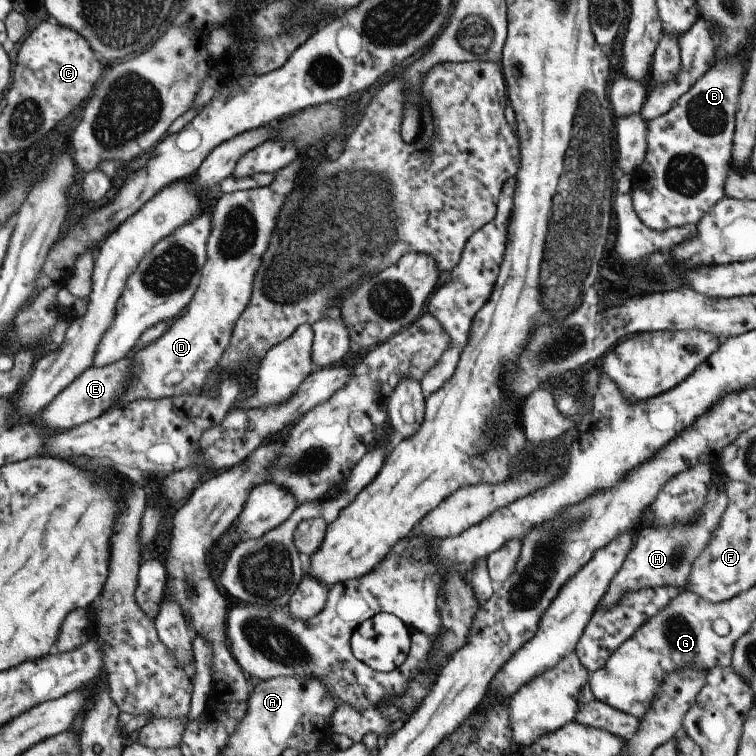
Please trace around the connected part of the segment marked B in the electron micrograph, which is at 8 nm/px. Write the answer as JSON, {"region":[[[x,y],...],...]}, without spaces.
{"region":[[[752,40],[742,45],[737,57],[715,62],[676,100],[668,113],[646,121],[646,153],[637,170],[631,172],[630,183],[633,210],[647,228],[662,231],[684,224],[695,225],[709,208],[724,197],[725,175],[732,160],[734,114],[751,46]]]}

